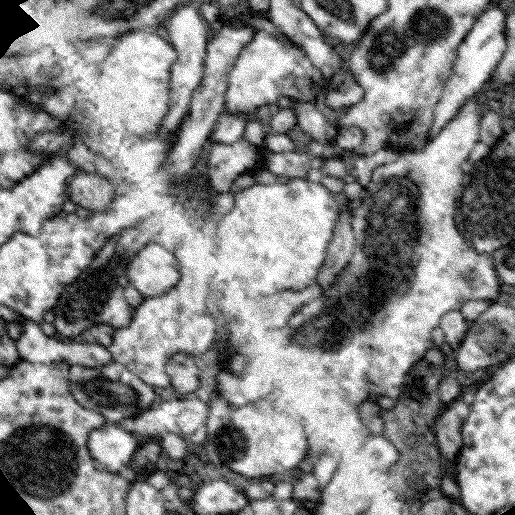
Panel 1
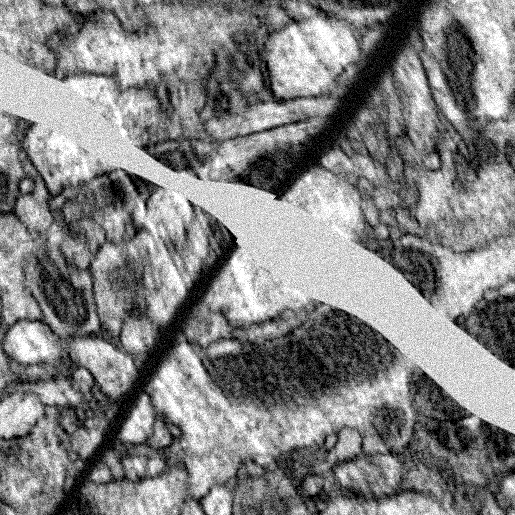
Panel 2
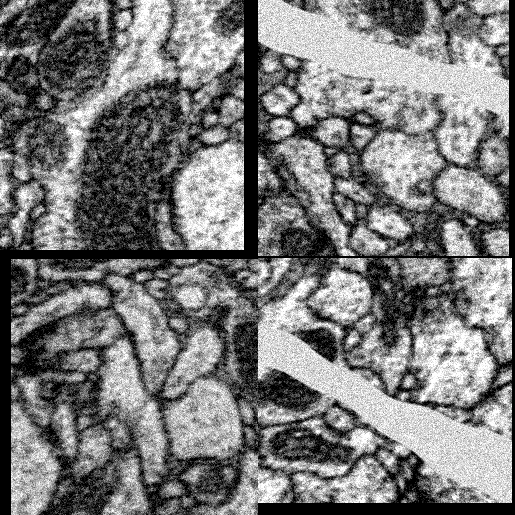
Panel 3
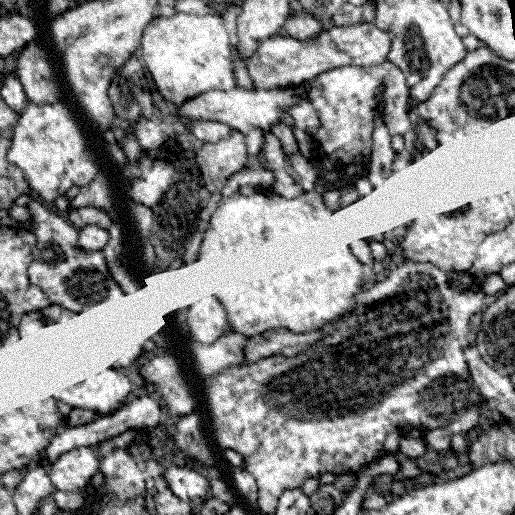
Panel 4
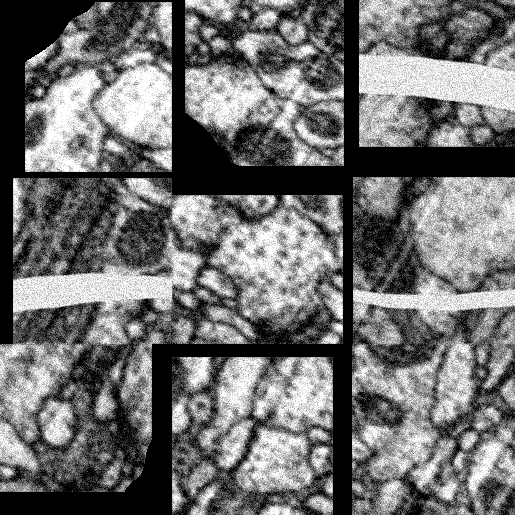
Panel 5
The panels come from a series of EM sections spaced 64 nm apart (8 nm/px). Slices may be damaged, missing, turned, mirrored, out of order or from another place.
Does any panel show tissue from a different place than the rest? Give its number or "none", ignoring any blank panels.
none

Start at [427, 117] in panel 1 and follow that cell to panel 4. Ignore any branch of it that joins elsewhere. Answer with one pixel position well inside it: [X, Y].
[479, 101]

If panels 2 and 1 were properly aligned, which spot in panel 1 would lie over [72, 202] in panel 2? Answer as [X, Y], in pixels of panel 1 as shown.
[61, 317]

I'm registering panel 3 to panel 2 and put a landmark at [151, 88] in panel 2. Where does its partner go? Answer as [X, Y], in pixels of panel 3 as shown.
[463, 296]

